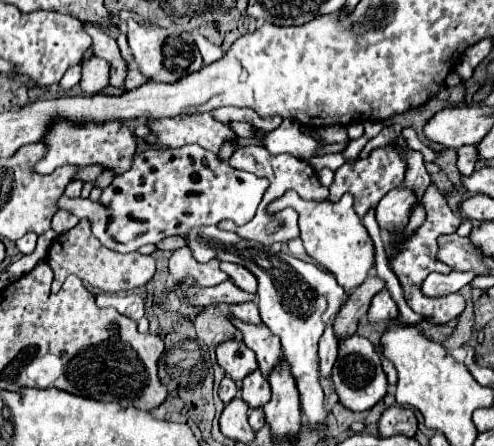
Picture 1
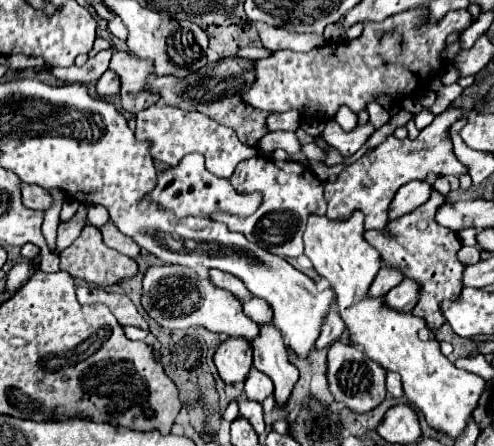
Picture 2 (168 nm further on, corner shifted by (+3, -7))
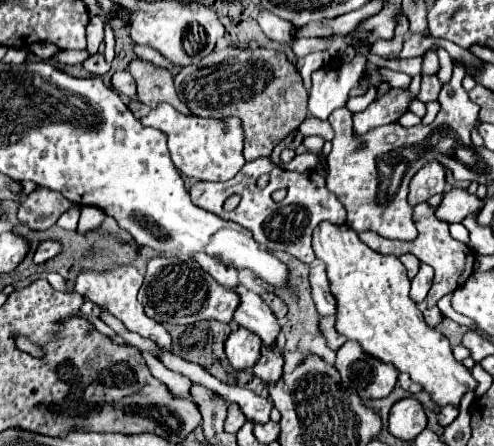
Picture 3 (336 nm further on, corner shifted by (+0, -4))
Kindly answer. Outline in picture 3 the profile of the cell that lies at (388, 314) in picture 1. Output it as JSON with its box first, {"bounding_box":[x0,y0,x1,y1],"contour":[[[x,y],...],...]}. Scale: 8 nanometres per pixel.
{"bounding_box":[410,265,434,303],"contour":[[[420,265],[418,275],[412,279],[412,287],[410,287],[410,297],[416,303],[422,303],[432,287],[432,279],[434,279],[434,269],[430,265]]]}

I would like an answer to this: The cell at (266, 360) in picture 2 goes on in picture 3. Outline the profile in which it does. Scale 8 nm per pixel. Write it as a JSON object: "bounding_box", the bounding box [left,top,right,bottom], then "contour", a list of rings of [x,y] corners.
{"bounding_box":[234,285,280,345],"contour":[[[238,285],[234,289],[240,295],[240,305],[234,315],[234,323],[252,329],[256,335],[260,335],[262,343],[272,345],[280,333],[280,325],[274,317],[274,313],[268,309],[268,305],[260,299],[258,293],[246,289],[244,285]]]}

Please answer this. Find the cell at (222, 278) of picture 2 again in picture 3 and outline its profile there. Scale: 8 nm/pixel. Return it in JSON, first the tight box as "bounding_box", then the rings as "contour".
{"bounding_box":[194,253,238,289],"contour":[[[196,253],[194,261],[200,263],[200,267],[206,273],[210,273],[220,285],[224,285],[228,289],[234,289],[238,285],[238,273],[236,273],[236,269],[224,265],[222,261],[216,261],[216,257],[208,257],[206,253]]]}

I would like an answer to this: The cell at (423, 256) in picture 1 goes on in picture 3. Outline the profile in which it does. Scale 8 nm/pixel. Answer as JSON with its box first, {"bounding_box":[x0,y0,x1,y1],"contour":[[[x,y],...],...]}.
{"bounding_box":[358,203,474,327],"contour":[[[420,203],[414,207],[414,223],[416,223],[416,229],[418,229],[418,237],[414,241],[392,241],[392,239],[384,239],[380,237],[378,233],[372,233],[372,231],[362,231],[358,233],[358,237],[374,251],[382,253],[382,255],[394,255],[394,257],[400,257],[404,253],[414,253],[422,263],[428,263],[434,267],[436,275],[434,275],[434,285],[432,285],[432,299],[426,299],[426,311],[424,311],[424,319],[430,327],[436,327],[440,321],[442,321],[442,313],[438,309],[438,301],[446,295],[446,293],[452,293],[456,291],[472,273],[474,273],[474,251],[452,239],[450,237],[450,231],[448,231],[448,223],[444,221],[438,221],[436,215],[434,215],[434,209],[428,207],[426,203]]]}

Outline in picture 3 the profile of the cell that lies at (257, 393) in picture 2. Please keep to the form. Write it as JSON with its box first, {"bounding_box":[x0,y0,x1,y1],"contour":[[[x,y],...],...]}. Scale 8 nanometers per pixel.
{"bounding_box":[252,343,284,383],"contour":[[[278,343],[274,345],[264,345],[258,363],[252,367],[254,373],[264,381],[264,383],[276,383],[282,377],[282,367],[284,367],[284,357],[282,349]]]}

